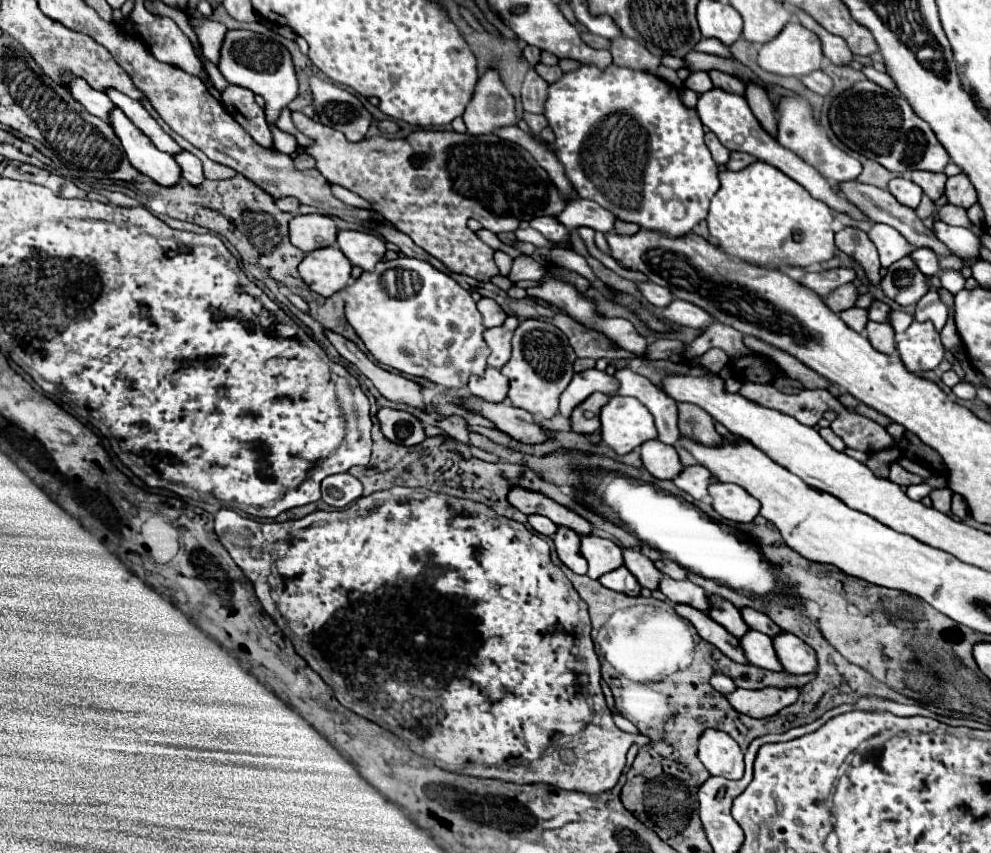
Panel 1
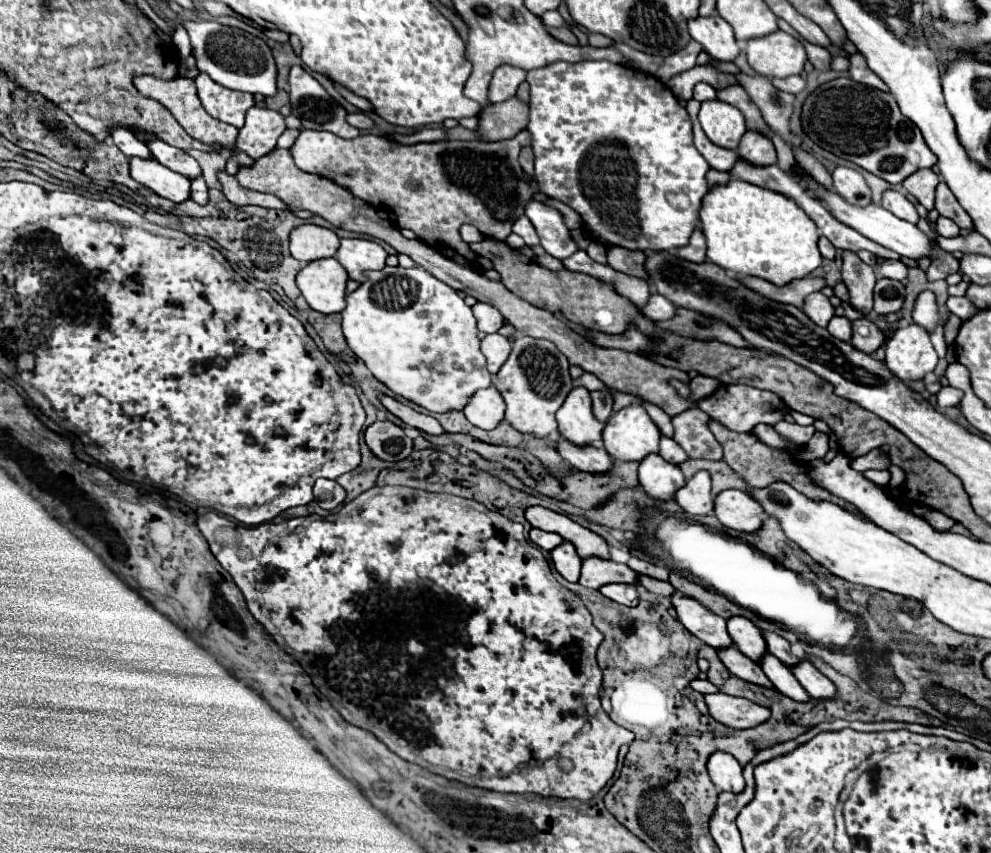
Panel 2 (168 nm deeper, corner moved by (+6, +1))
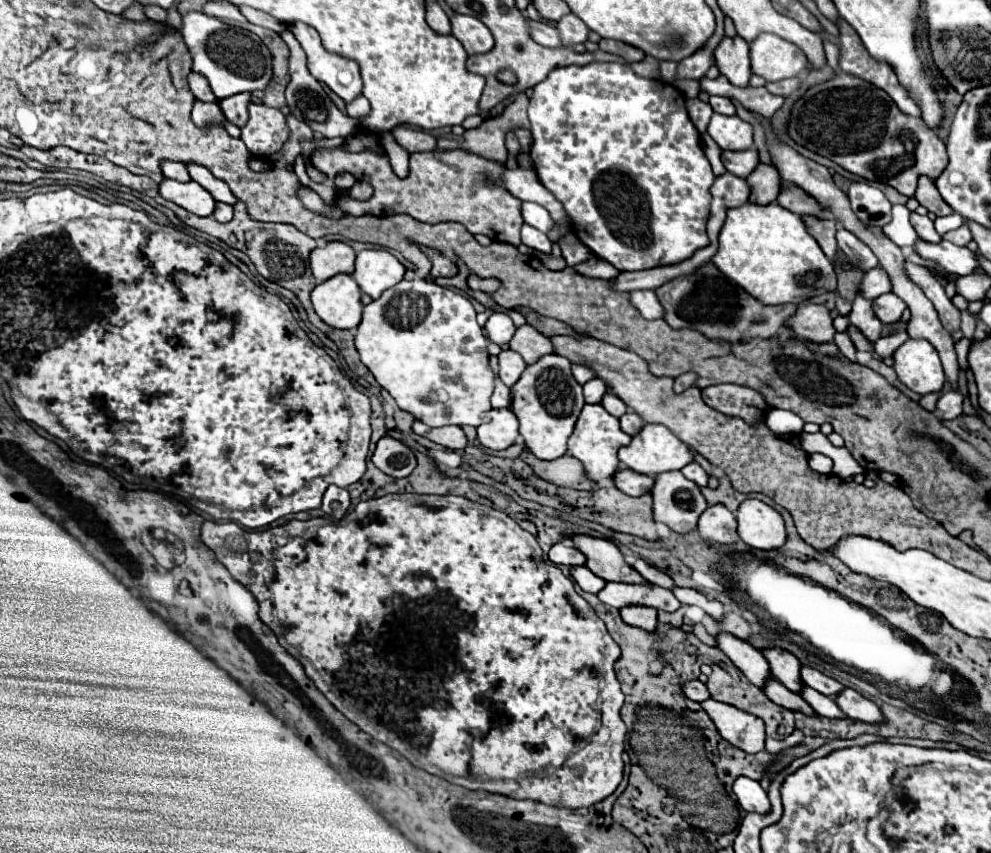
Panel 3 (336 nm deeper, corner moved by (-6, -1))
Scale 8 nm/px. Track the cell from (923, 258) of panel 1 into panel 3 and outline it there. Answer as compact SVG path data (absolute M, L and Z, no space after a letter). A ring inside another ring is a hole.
M871 268L863 274L859 286L857 286L857 294L861 294L867 300L875 300L881 294L891 292L891 282L885 270L881 268Z

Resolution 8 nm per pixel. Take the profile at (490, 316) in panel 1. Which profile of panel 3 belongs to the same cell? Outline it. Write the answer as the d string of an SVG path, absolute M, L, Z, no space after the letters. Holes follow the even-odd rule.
M495 312L489 316L487 324L485 324L485 334L491 342L499 344L499 346L507 346L515 334L515 326L513 320L503 314L503 312Z

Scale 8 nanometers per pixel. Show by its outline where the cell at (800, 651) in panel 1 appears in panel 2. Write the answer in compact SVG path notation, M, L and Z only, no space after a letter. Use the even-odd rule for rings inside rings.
M801 660L791 668L791 674L799 680L799 684L809 692L813 698L833 698L835 696L835 684L823 676L809 660Z

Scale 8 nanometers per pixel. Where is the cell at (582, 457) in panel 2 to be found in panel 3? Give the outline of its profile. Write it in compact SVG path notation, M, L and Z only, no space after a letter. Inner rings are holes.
M619 470L619 474L615 476L615 486L627 494L627 496L643 496L647 492L651 492L655 484L653 476L643 476L643 474L635 474L633 470Z

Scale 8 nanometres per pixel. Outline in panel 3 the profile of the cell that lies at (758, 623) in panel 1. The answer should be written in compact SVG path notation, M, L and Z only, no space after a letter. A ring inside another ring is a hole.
M801 666L801 678L809 688L813 688L825 696L837 696L843 690L843 684L839 684L837 680L833 680L809 666Z

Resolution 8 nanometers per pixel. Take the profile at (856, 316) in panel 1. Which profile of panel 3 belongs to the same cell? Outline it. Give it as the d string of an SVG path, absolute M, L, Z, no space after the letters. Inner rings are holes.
M841 332L841 334L835 334L835 338L833 338L833 342L837 344L837 348L839 348L839 352L847 358L847 360L851 360L851 362L857 362L855 360L855 346L851 344L851 340L849 340L849 336L847 336L847 332Z

